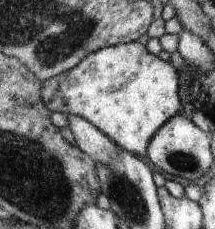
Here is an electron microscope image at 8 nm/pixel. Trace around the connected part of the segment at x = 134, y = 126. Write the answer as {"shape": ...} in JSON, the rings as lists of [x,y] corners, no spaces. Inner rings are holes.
{"shape":[[[133,42],[99,49],[84,57],[75,68],[45,80],[42,97],[51,111],[87,119],[119,148],[145,159],[153,136],[179,113],[179,107],[183,103],[179,89],[181,89],[181,79],[171,62],[161,61],[159,57],[151,55],[145,43]]]}

